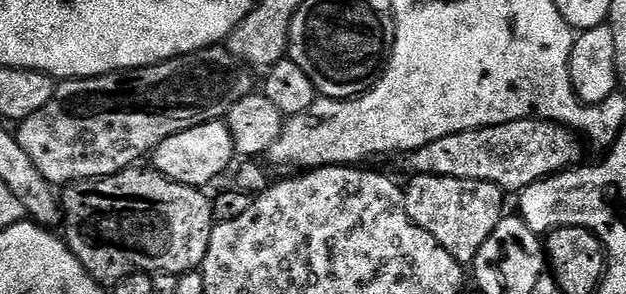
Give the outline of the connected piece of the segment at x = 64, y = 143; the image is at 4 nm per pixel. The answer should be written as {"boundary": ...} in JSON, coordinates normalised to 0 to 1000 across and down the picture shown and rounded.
{"boundary":[[[361,153],[337,156],[249,224],[217,238],[185,238],[182,252],[163,252],[153,265],[101,272],[88,296],[88,320],[53,395],[29,418],[27,473],[46,524],[72,612],[101,639],[139,605],[166,605],[214,568],[220,537],[240,527],[270,463],[296,449],[310,429],[355,405],[391,327],[404,316],[404,241]]]}

